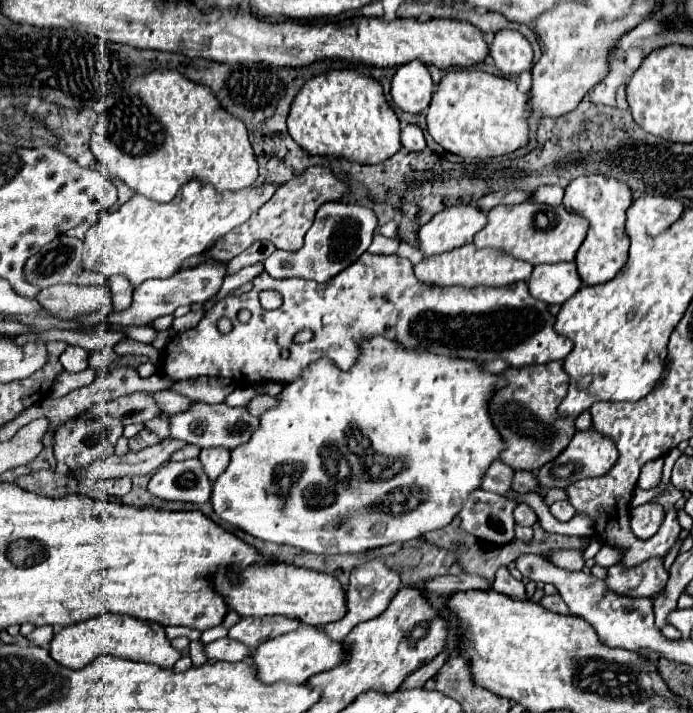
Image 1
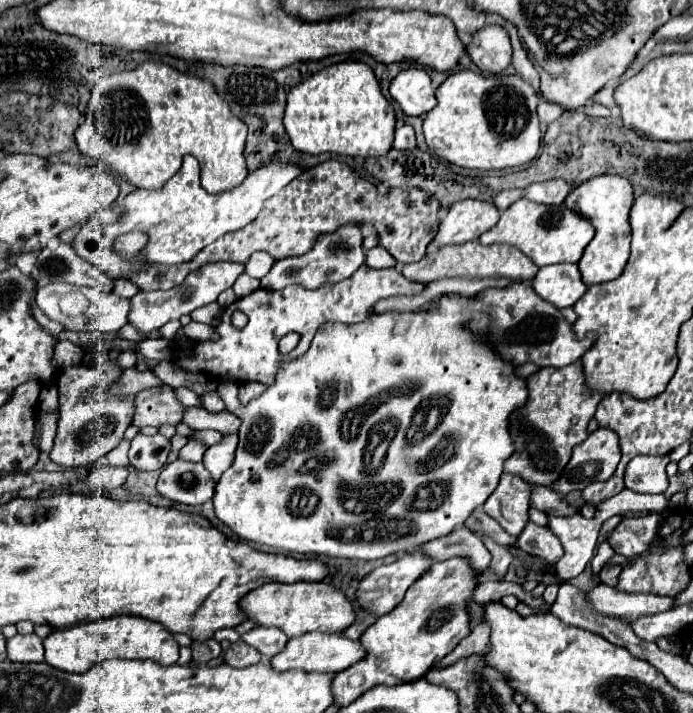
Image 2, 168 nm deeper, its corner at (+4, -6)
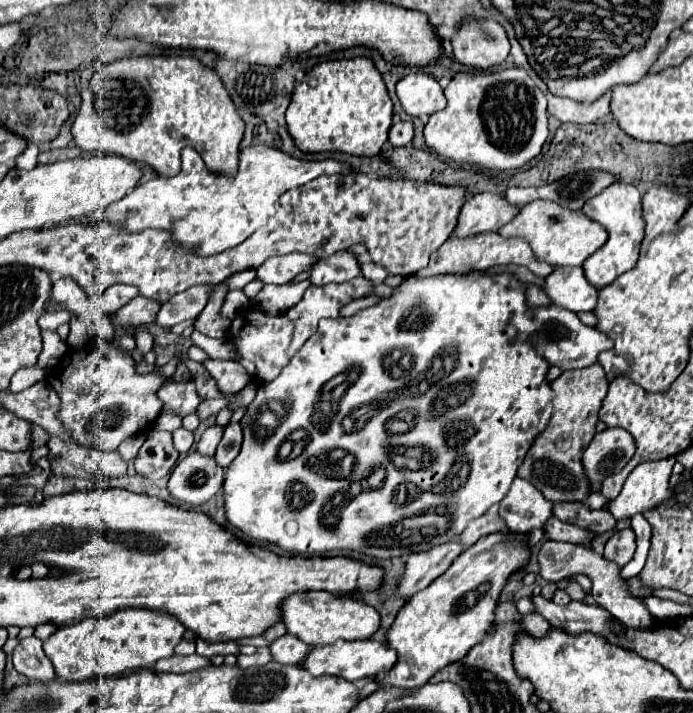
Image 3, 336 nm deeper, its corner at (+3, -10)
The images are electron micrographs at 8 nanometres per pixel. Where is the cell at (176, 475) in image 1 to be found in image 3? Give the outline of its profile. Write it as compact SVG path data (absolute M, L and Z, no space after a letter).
M192 450L172 470L168 480L168 492L180 502L200 506L208 502L214 494L218 494L222 482L224 470L214 462L214 458L202 456Z

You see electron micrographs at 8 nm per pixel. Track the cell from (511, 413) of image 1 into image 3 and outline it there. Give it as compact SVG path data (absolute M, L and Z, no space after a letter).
M596 362L582 370L562 372L550 382L554 392L554 412L544 432L536 436L524 462L518 468L518 476L532 482L552 502L582 502L590 484L582 470L582 452L596 434L598 412L608 392L608 378L602 366Z

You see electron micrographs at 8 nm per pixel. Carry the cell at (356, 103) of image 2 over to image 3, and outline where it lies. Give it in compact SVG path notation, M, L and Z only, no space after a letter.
M370 58L316 64L294 88L286 110L288 132L302 152L346 152L378 156L392 126L392 100Z

